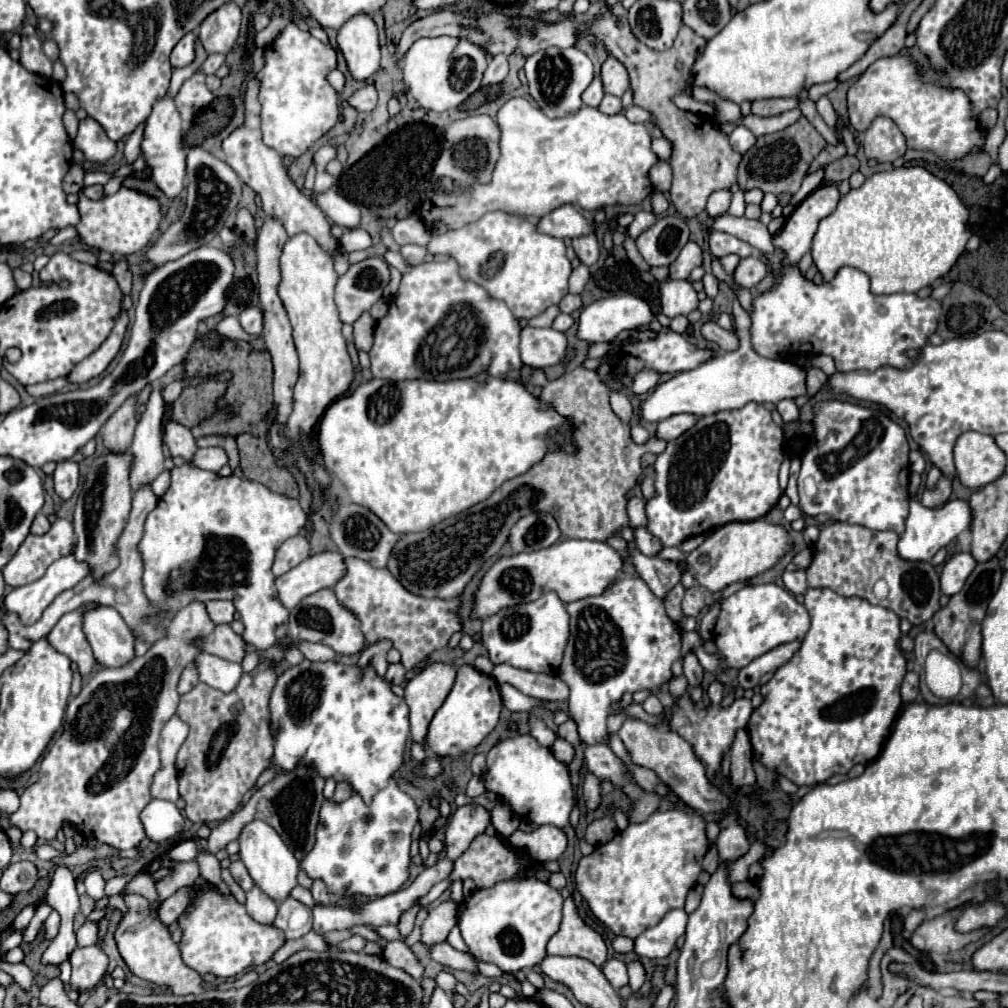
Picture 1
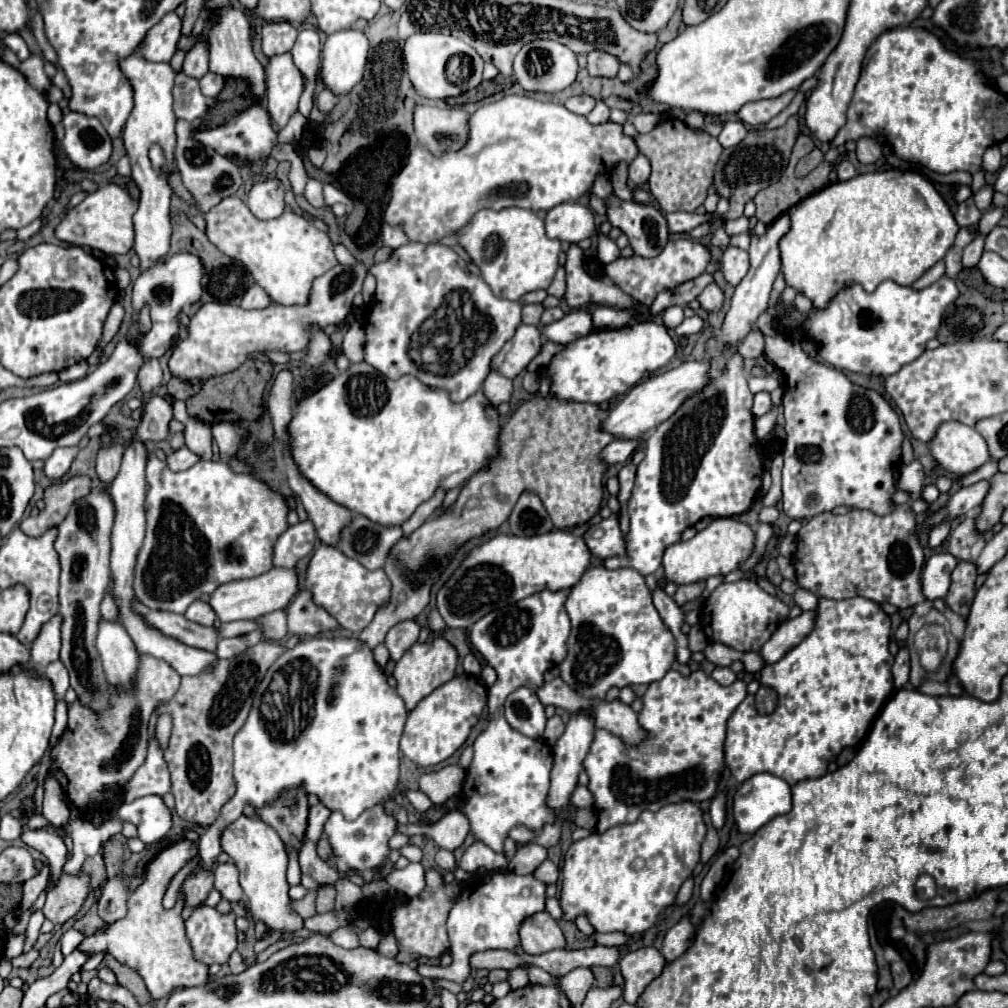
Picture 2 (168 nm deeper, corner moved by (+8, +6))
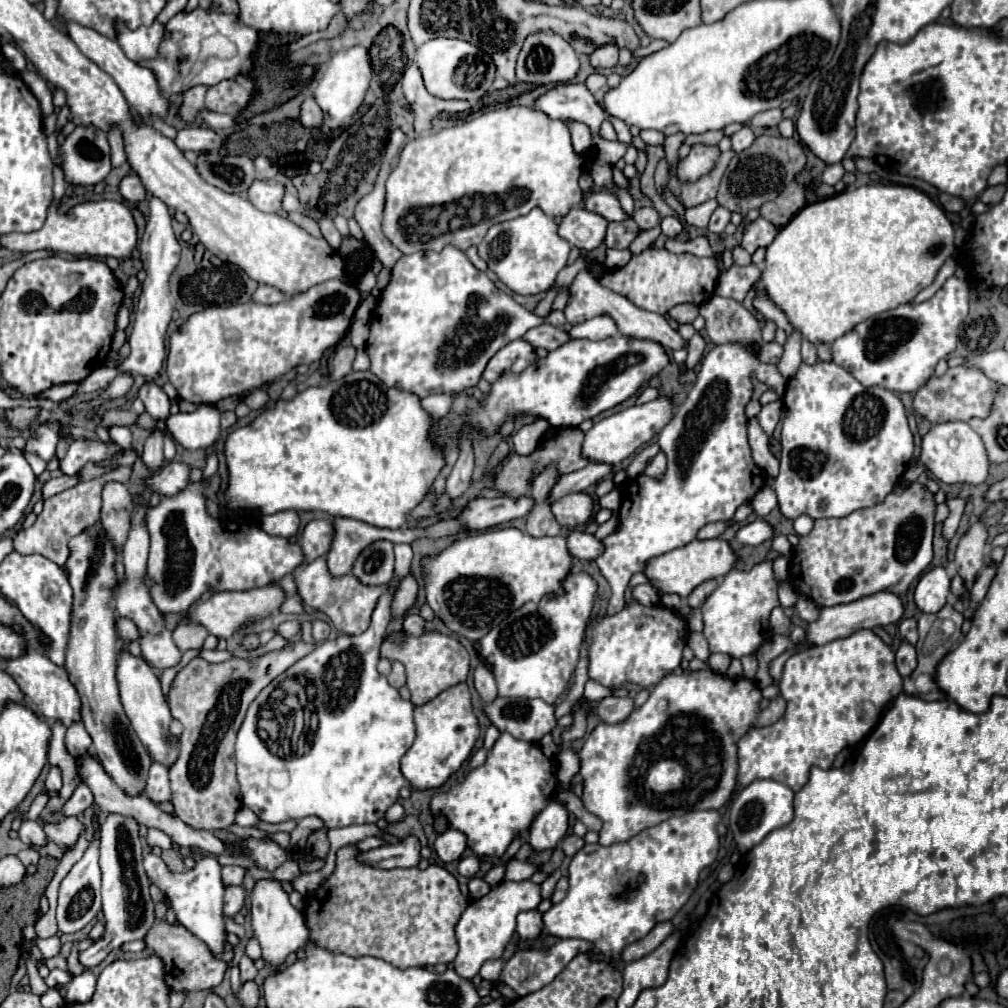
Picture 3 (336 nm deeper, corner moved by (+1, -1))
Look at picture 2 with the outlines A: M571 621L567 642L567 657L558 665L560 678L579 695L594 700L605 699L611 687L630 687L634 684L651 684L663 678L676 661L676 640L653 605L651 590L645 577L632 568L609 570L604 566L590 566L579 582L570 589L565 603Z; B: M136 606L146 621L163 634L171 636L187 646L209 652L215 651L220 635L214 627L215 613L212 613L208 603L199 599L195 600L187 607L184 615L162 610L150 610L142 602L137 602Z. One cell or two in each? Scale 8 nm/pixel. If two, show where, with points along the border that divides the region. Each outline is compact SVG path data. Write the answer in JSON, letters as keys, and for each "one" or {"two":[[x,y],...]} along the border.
{"A":"one","B":{"two":[[183,616],[196,624],[213,627]]}}

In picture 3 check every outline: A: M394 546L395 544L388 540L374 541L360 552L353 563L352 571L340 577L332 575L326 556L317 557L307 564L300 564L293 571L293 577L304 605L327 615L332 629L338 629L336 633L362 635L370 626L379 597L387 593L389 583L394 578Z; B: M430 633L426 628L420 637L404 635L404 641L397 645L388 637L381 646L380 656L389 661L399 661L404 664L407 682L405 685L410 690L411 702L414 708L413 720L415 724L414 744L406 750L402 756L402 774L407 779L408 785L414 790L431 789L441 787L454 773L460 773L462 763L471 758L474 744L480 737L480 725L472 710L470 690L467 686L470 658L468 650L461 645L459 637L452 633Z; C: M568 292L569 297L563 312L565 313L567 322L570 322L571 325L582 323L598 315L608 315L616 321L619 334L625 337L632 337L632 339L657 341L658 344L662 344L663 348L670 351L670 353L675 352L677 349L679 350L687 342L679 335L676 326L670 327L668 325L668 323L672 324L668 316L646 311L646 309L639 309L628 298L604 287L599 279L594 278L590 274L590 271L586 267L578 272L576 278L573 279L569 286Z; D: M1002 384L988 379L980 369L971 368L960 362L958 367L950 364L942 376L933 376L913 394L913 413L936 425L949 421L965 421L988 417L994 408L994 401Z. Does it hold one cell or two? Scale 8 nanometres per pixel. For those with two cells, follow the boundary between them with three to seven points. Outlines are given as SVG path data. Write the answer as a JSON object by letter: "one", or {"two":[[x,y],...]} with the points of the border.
{"A":{"two":[[351,571],[363,583],[388,584]]},"B":{"two":[[464,682],[449,686],[435,697],[415,707]]},"C":"one","D":"one"}

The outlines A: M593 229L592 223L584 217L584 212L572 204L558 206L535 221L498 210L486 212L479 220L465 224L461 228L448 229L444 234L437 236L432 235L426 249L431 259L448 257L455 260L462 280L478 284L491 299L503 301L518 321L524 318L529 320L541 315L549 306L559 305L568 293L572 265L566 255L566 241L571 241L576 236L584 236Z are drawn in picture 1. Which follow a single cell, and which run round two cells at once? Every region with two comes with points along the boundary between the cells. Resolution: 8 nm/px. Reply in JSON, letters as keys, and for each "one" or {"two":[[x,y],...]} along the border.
{"A":{"two":[[535,221],[535,228],[540,232],[566,240]]}}

